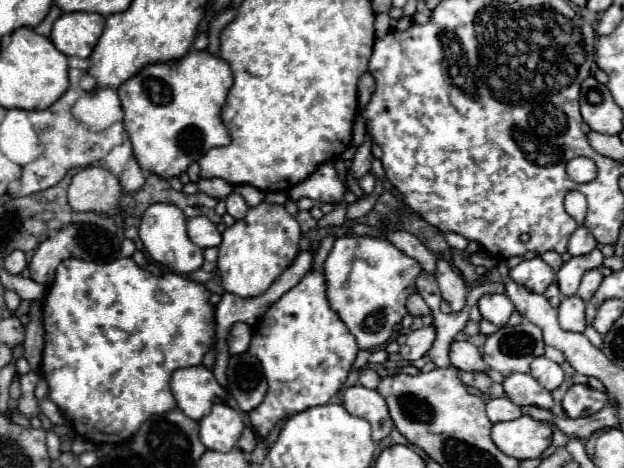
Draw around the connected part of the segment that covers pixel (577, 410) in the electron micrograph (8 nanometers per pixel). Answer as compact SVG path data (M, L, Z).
M573 384L565 398L563 398L563 410L569 418L583 418L599 412L607 404L607 394L589 388L587 384Z

